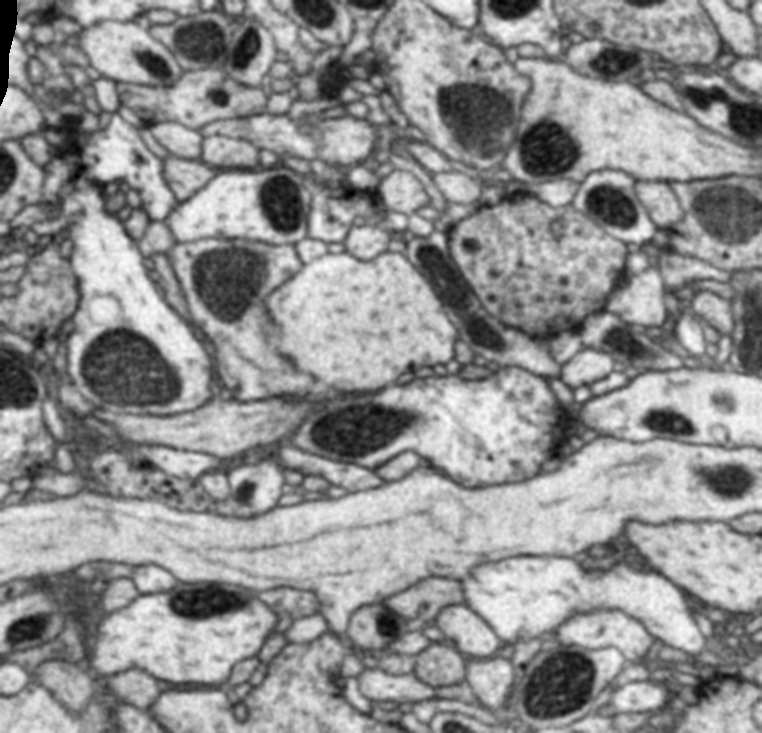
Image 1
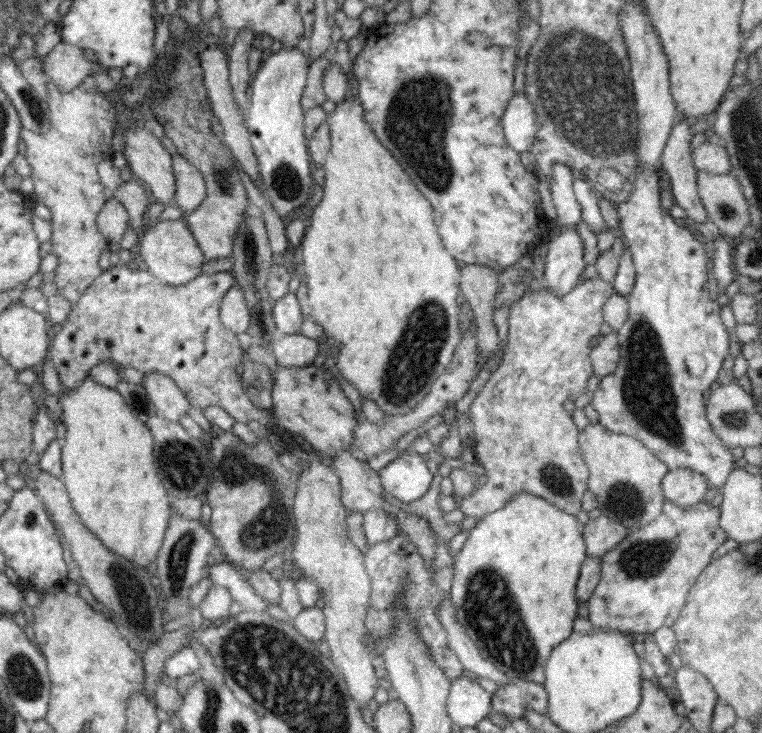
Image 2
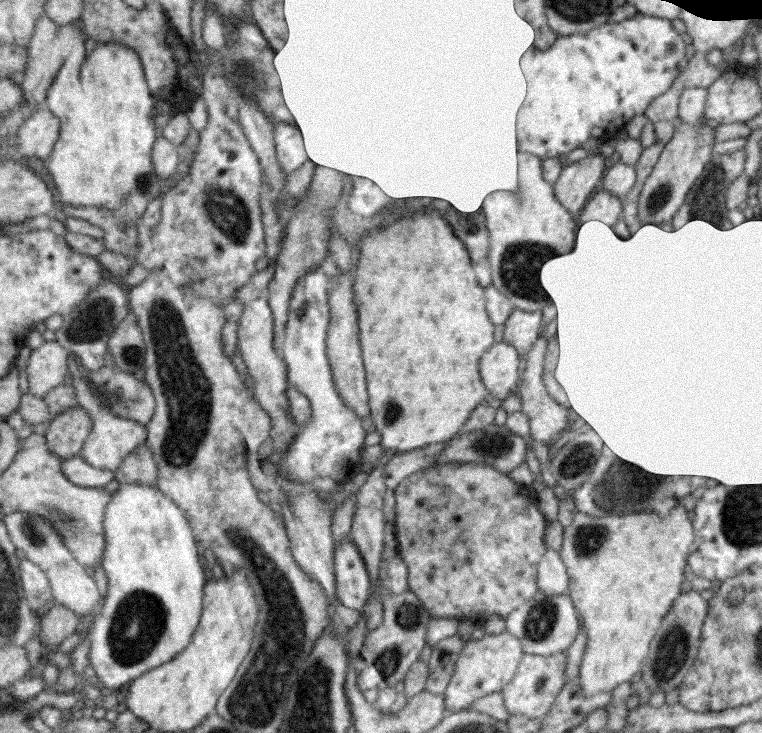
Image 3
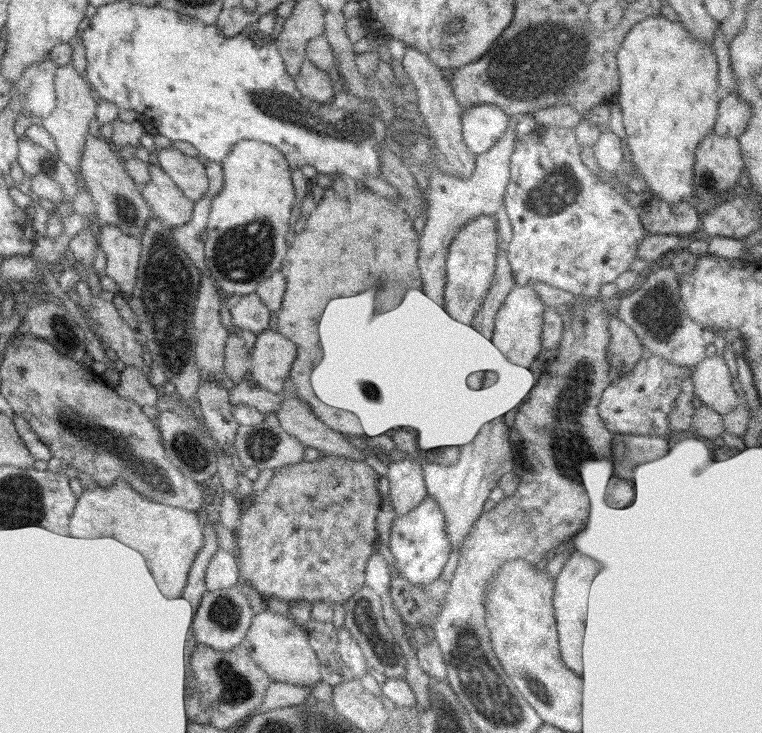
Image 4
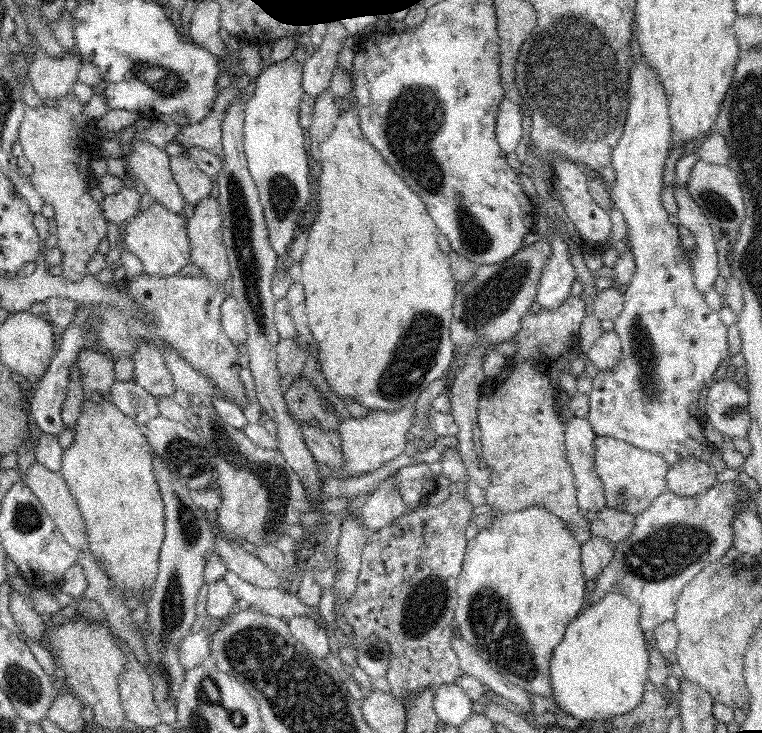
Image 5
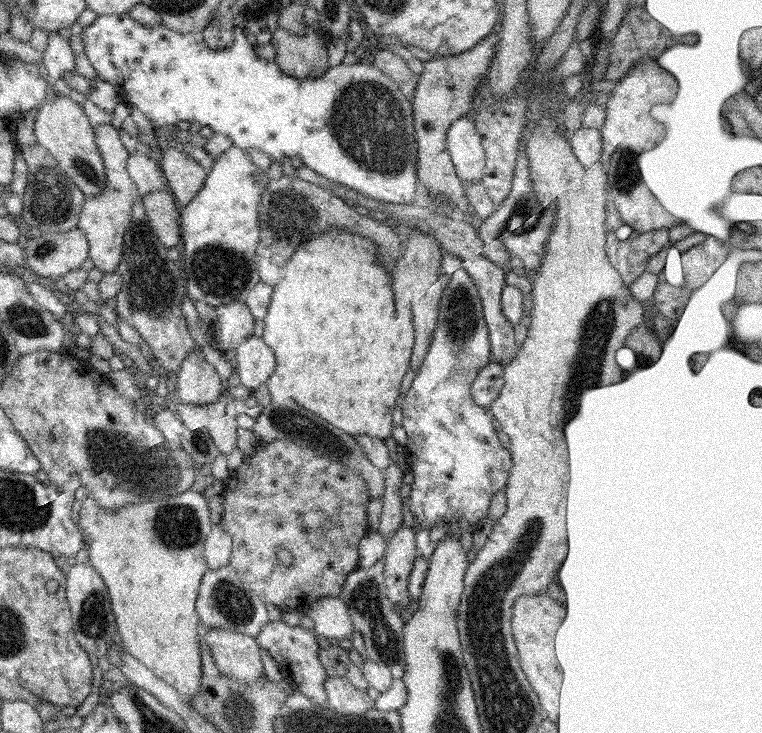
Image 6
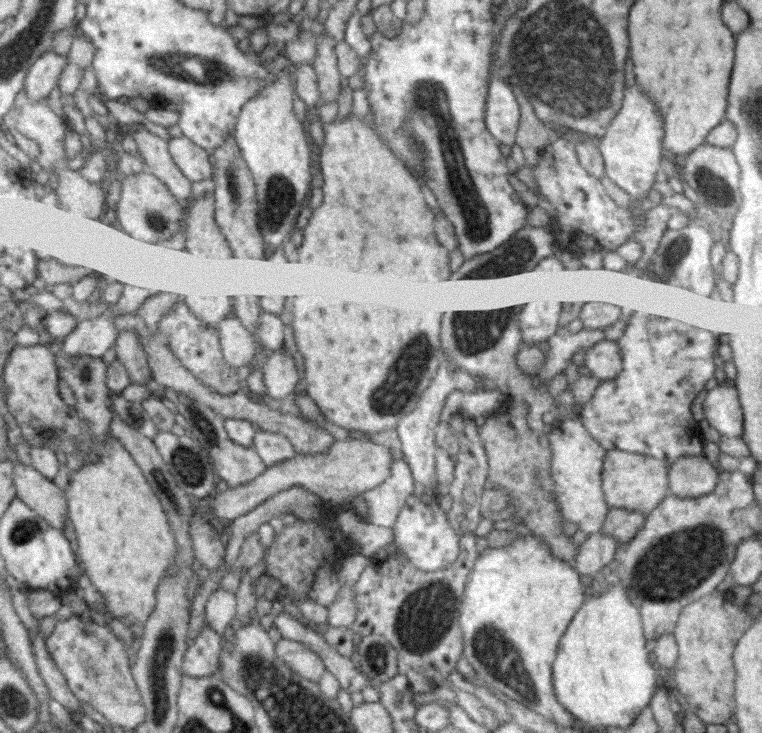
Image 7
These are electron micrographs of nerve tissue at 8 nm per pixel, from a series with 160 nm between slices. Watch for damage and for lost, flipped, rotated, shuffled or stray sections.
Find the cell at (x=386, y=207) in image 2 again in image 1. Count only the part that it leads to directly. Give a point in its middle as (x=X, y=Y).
(x=356, y=324)

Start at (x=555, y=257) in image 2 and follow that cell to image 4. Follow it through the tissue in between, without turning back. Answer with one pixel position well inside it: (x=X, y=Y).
(x=462, y=491)

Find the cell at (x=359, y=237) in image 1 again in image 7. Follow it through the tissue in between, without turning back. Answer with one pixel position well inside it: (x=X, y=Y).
(x=281, y=375)

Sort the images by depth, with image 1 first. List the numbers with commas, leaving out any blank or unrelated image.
1, 6, 3, 4, 7, 5, 2

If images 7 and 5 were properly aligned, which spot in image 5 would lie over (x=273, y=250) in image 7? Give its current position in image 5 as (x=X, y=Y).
(x=271, y=266)

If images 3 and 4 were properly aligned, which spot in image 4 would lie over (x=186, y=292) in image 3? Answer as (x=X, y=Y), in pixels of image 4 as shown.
(x=581, y=280)

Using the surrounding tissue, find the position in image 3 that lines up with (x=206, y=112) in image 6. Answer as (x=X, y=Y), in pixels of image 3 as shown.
(x=554, y=120)

